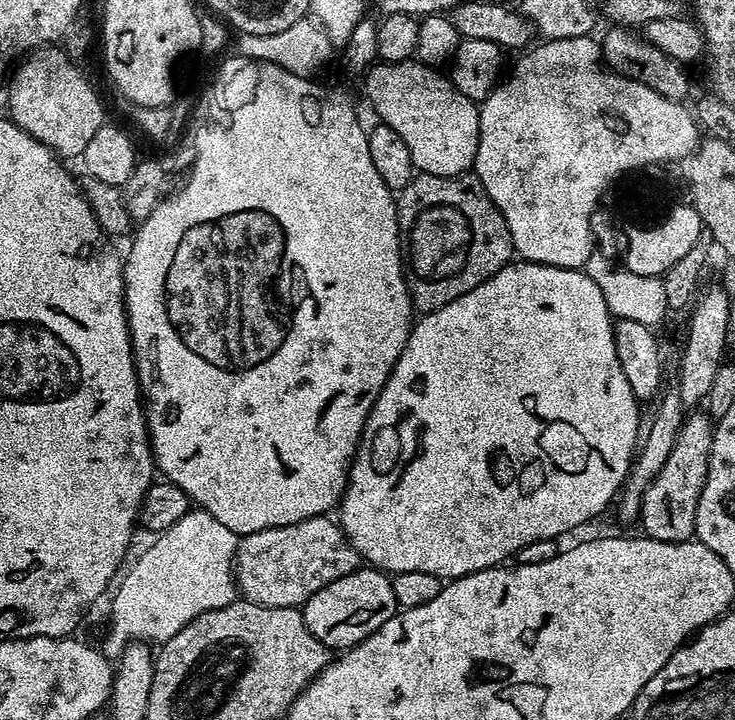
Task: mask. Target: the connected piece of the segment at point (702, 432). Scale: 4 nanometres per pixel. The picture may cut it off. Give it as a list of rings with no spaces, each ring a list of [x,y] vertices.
[[[696,410],[685,415],[684,425],[676,432],[674,450],[670,450],[666,462],[662,462],[662,470],[658,470],[654,482],[650,482],[640,497],[638,524],[644,527],[641,528],[643,535],[651,540],[677,544],[695,537],[698,498],[708,477],[713,431],[713,421],[703,411],[700,413],[700,410]]]

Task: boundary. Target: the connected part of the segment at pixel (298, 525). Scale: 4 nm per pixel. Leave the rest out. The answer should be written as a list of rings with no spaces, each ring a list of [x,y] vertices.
[[[325,514],[294,522],[290,526],[267,528],[239,537],[234,561],[234,579],[239,595],[245,600],[271,608],[300,608],[315,592],[322,590],[322,586],[356,571],[361,564],[359,554],[344,536],[339,523],[331,515]]]

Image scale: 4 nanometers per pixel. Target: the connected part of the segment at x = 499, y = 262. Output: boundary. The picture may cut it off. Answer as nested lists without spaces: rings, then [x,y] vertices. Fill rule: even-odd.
[[[420,172],[413,175],[406,187],[399,189],[395,201],[404,279],[408,281],[408,293],[417,313],[433,312],[454,302],[454,298],[474,290],[474,286],[498,274],[498,270],[505,268],[513,259],[514,249],[506,218],[502,218],[498,206],[494,206],[482,182],[474,174],[435,176]]]

